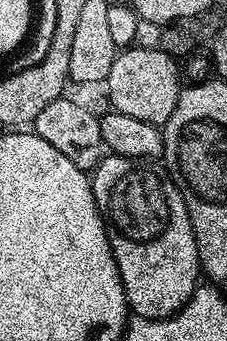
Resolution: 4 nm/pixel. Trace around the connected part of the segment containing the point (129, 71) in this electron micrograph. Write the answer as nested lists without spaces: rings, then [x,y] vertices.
[[[132,45],[116,54],[105,80],[110,106],[125,113],[125,117],[137,117],[137,121],[149,121],[165,125],[177,109],[181,90],[181,67],[172,56],[158,46]]]

